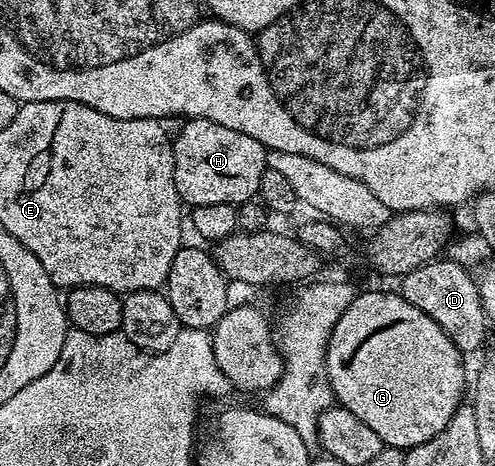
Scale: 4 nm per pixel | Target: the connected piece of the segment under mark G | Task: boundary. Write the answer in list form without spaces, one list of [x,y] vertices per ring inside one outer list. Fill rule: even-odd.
[[[360,290],[356,294],[349,309],[345,309],[345,313],[341,313],[341,317],[329,337],[327,372],[331,382],[331,393],[338,406],[349,409],[349,413],[353,413],[353,417],[365,421],[365,425],[369,425],[369,429],[374,429],[377,432],[377,437],[381,437],[381,441],[386,446],[410,449],[437,437],[437,433],[441,433],[441,429],[445,429],[445,425],[449,425],[453,413],[457,413],[457,409],[464,402],[463,390],[466,392],[469,387],[469,371],[467,375],[466,369],[463,368],[464,352],[459,351],[457,345],[453,345],[453,341],[449,341],[449,337],[445,337],[445,329],[441,329],[441,325],[437,325],[437,321],[433,321],[433,317],[421,313],[421,309],[417,309],[417,305],[409,305],[409,301],[405,301],[402,295],[394,290],[391,291]]]

